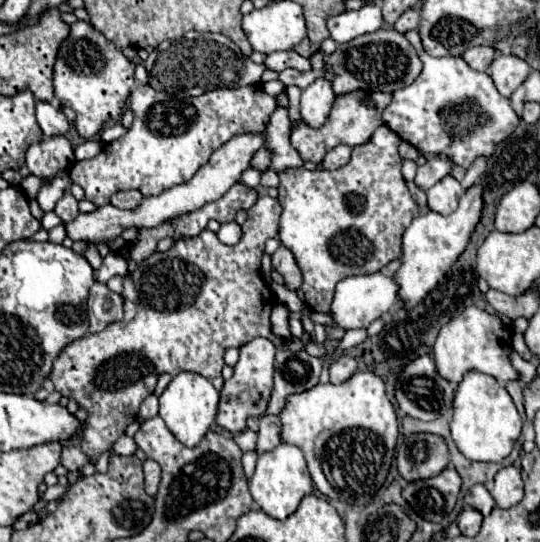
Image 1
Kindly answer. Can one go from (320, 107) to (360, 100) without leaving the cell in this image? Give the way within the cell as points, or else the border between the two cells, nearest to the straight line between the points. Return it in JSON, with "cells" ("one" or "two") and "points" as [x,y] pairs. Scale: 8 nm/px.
{"cells":"two","points":[[302,121],[312,129],[320,128],[323,124],[326,124],[336,96]]}

